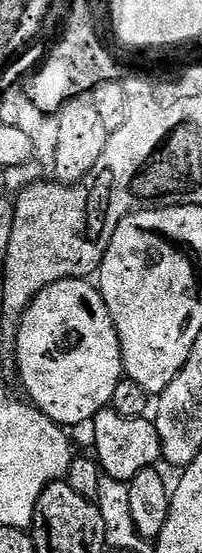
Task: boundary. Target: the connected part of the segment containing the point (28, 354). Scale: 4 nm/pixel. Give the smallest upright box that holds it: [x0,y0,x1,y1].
[16,278,124,426]

